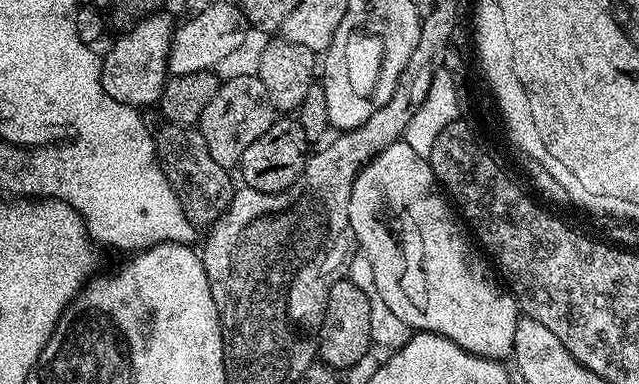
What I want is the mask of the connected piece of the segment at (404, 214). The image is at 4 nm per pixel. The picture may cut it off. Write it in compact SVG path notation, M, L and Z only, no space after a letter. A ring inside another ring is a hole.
M404 139L392 143L392 147L369 161L356 175L350 196L350 226L357 248L362 248L359 250L364 256L372 259L372 279L376 279L376 291L380 299L388 303L396 319L404 319L411 330L438 333L452 339L452 343L478 357L506 359L513 354L516 327L520 320L518 302L513 293L503 288L487 258L464 232L451 202L434 179L429 160L416 155Z

